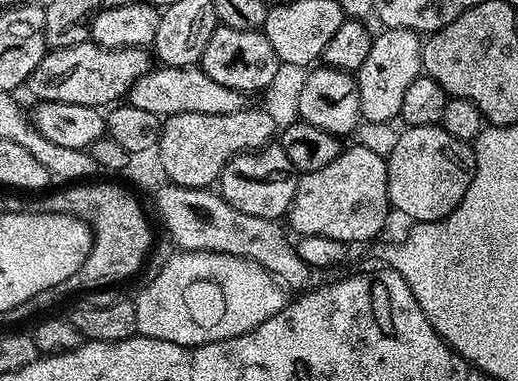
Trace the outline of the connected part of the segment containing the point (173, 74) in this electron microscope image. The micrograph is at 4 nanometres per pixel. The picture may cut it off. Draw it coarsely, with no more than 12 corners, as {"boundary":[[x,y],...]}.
{"boundary":[[200,66],[154,67],[127,102],[162,118],[235,114],[243,93]]}

